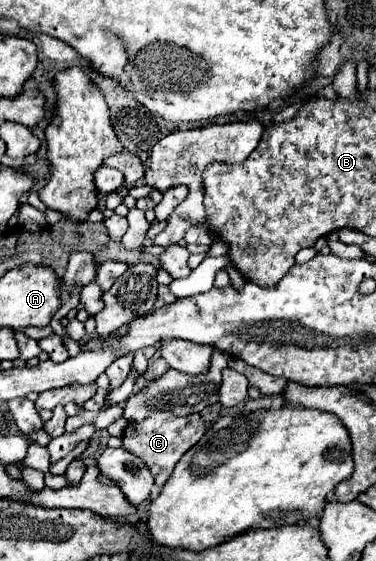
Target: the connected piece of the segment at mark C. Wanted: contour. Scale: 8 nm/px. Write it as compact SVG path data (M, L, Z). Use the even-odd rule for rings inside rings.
M151 409L143 421L127 423L123 433L123 449L131 451L133 455L139 455L139 459L143 459L149 471L153 473L155 485L163 487L163 483L171 477L171 471L175 469L183 453L191 449L205 435L205 431L207 431L207 425L199 413L177 417L173 411L167 411L167 409Z

